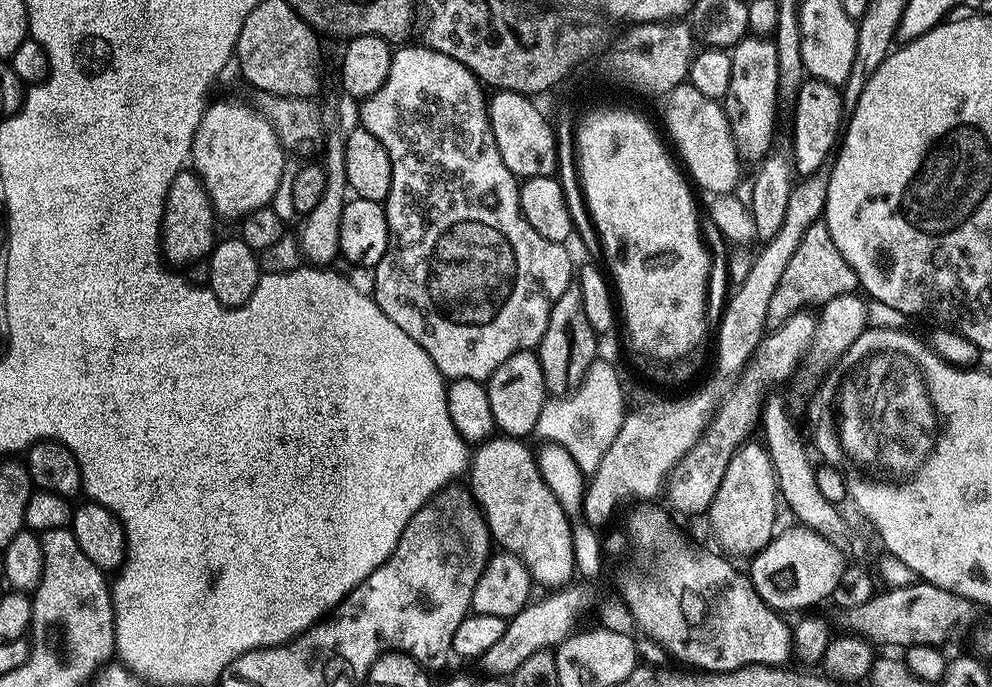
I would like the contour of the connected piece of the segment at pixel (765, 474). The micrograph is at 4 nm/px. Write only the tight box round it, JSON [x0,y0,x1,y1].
[706,442,778,558]

